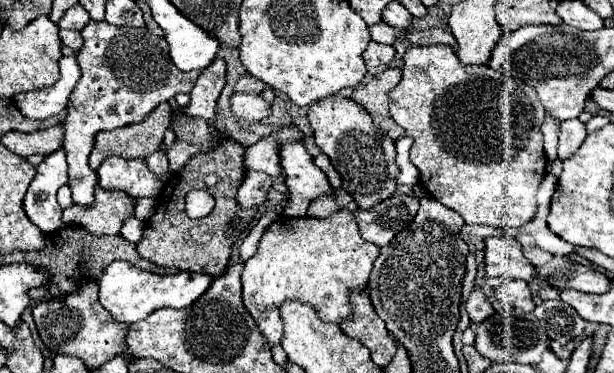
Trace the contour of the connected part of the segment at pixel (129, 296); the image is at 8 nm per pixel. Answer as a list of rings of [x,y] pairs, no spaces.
[[[115,260],[111,262],[103,274],[99,276],[99,300],[101,304],[113,314],[117,322],[139,322],[145,320],[151,312],[159,308],[187,308],[193,304],[213,282],[211,276],[205,274],[189,274],[189,272],[179,272],[179,274],[153,274],[141,268],[135,268],[129,262]]]

